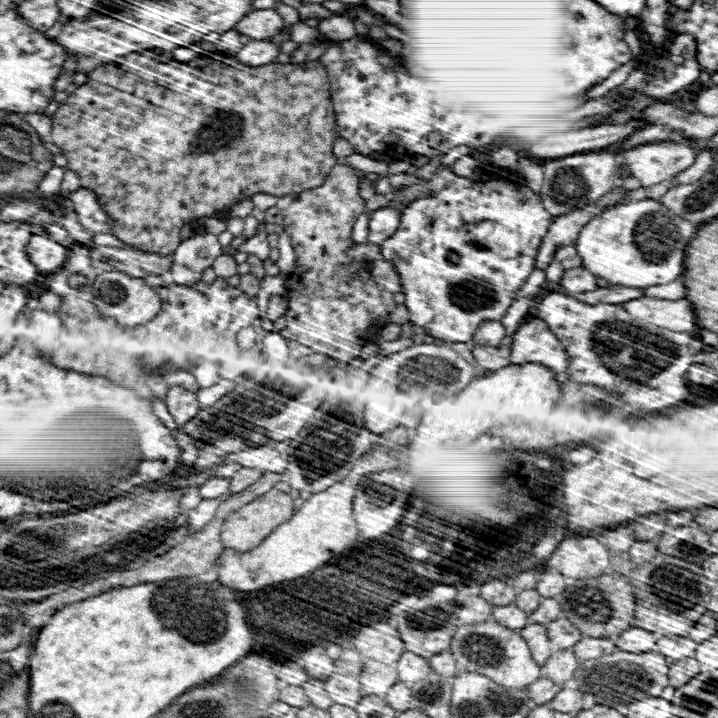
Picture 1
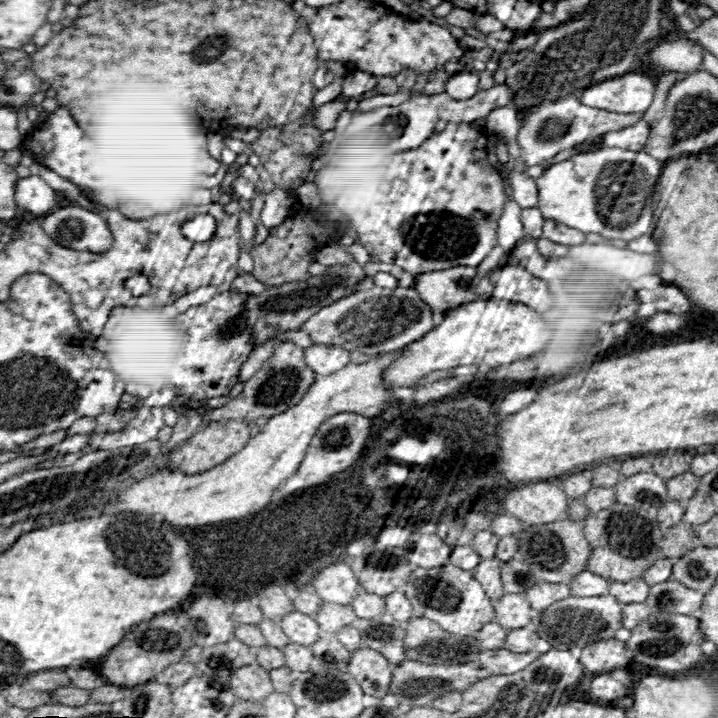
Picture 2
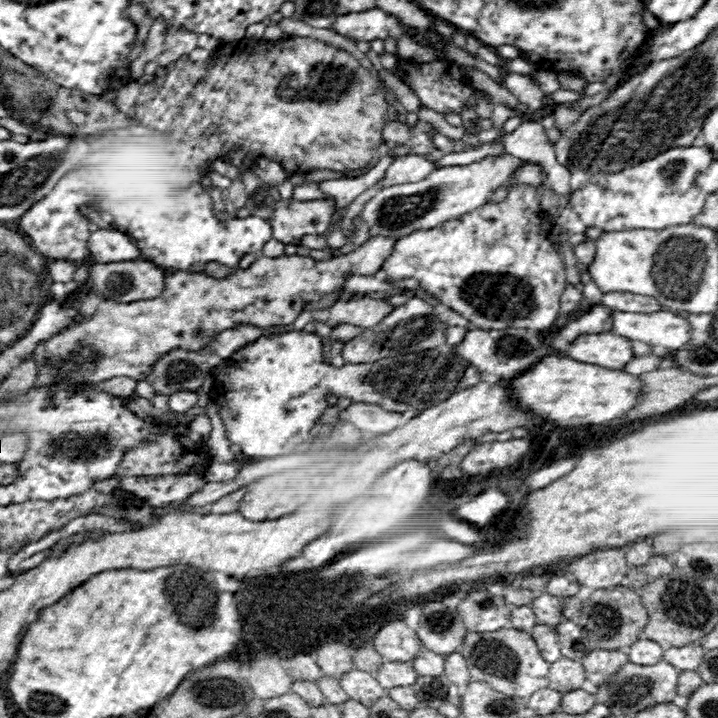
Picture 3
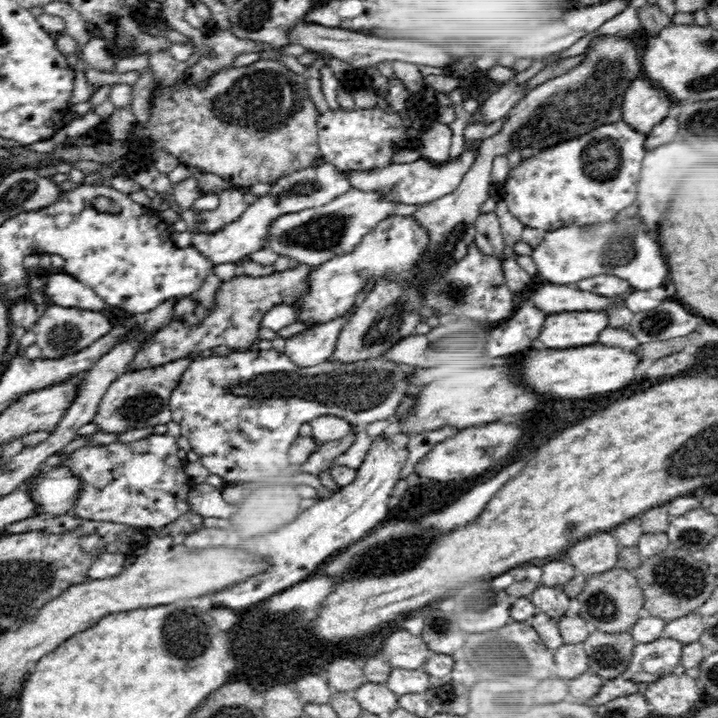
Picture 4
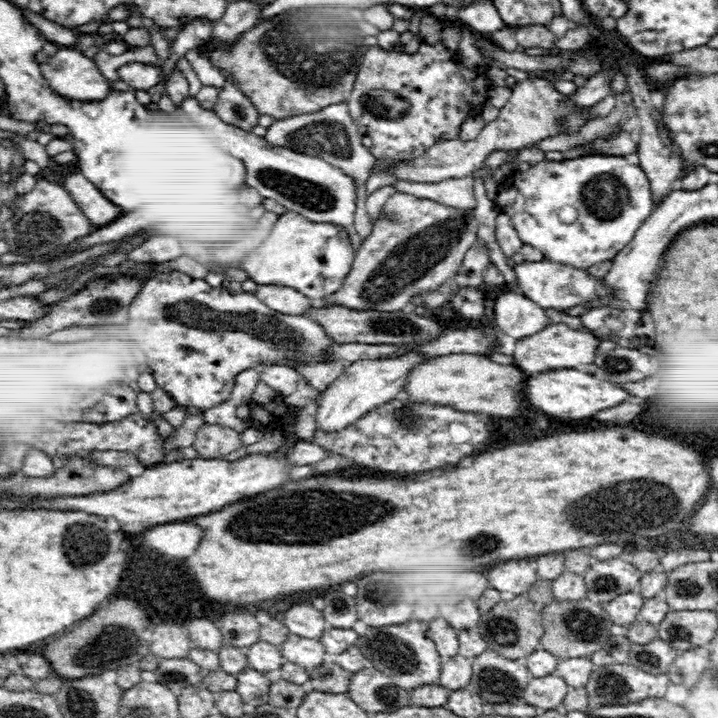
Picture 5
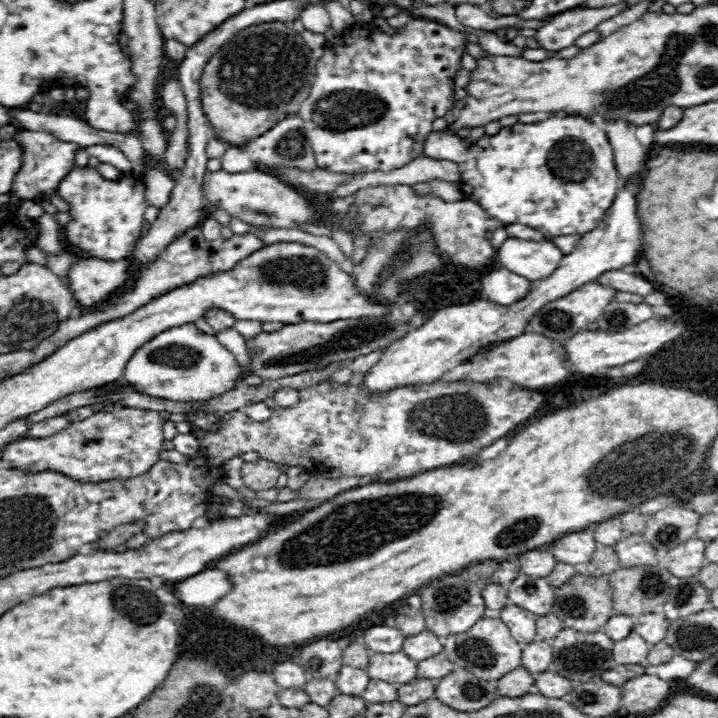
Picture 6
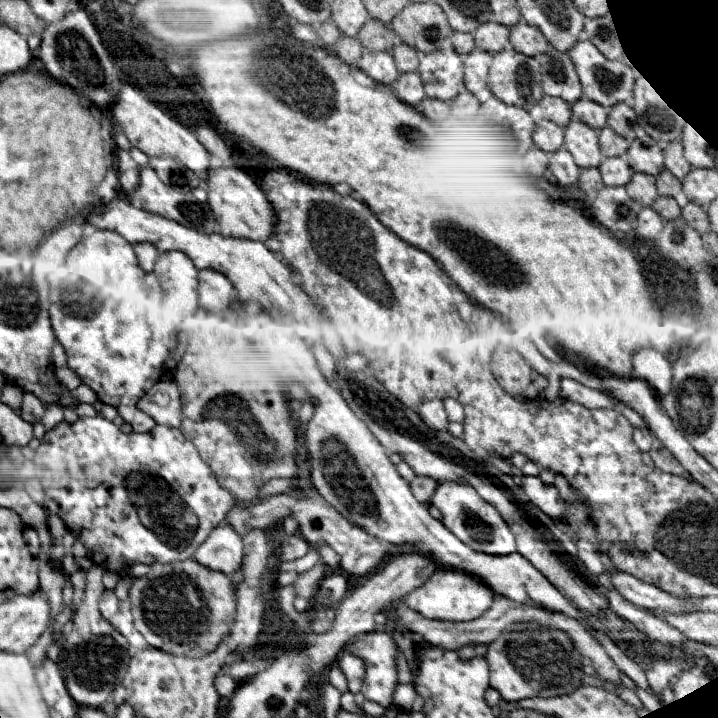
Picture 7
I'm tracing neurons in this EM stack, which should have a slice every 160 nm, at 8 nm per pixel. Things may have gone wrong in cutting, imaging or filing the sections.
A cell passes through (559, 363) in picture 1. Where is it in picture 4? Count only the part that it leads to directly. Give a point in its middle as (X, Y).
(567, 331)

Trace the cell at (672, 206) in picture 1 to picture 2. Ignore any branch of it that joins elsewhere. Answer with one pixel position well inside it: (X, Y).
(699, 111)

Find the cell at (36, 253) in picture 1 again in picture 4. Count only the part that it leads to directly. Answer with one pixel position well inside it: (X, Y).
(65, 292)

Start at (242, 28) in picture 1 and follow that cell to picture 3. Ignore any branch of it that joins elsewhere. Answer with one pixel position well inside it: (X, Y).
(318, 8)

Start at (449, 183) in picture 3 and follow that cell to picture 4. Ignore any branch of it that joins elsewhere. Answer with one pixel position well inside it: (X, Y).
(314, 236)

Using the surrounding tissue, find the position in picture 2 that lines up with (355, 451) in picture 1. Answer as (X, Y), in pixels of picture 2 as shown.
(307, 388)

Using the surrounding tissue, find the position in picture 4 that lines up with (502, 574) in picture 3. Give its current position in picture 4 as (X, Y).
(491, 568)

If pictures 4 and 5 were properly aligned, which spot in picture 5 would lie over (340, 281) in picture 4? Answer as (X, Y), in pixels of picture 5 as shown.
(332, 243)

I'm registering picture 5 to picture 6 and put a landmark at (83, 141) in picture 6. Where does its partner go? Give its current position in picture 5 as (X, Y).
(127, 75)

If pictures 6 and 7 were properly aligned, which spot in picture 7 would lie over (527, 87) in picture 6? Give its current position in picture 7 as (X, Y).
(46, 380)

